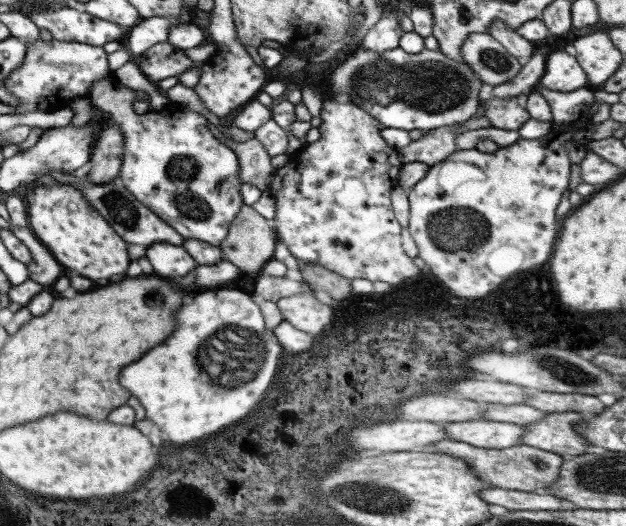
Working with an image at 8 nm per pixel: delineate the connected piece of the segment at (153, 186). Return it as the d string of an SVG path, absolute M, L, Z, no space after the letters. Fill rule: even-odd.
M113 73L94 82L88 94L90 102L102 113L102 118L98 120L99 131L115 125L124 136L124 159L118 177L125 189L172 226L184 240L201 240L220 247L227 238L230 222L244 206L239 181L241 170L235 151L222 142L222 137L202 114L189 110L186 105L169 100L169 104L161 110L150 108L145 114L135 113L133 102L139 100L139 92L123 84Z

